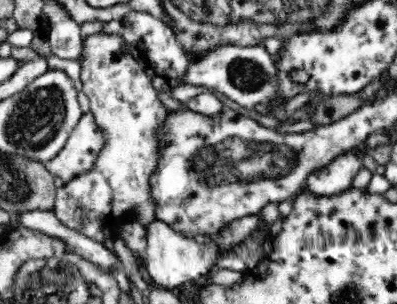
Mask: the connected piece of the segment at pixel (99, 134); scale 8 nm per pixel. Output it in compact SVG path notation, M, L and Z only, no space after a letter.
M91 110L84 114L59 156L45 166L53 178L61 178L63 184L67 185L93 172L101 162L101 154L109 146L108 131L104 128L97 123Z

